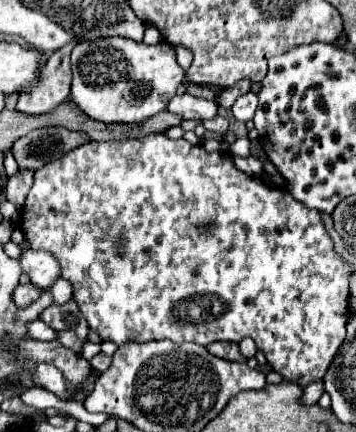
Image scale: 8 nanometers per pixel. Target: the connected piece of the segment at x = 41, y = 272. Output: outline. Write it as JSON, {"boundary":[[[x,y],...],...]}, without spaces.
{"boundary":[[[25,250],[21,256],[21,266],[29,280],[39,288],[51,288],[61,276],[57,258],[47,250]]]}

